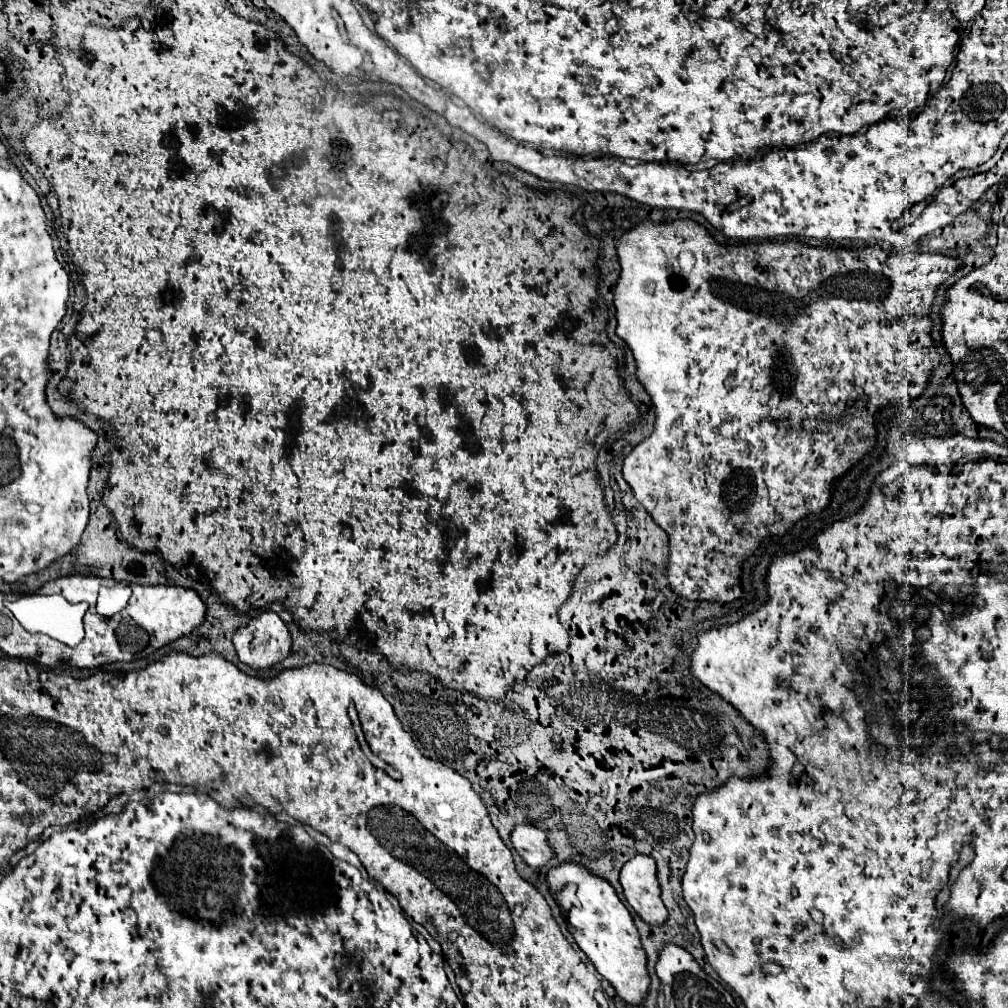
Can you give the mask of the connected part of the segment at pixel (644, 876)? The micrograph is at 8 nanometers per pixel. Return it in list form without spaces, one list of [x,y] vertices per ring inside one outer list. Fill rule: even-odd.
[[[640,853],[634,855],[620,871],[620,885],[624,889],[626,901],[646,923],[664,923],[664,917],[668,917],[668,913],[660,899],[656,863],[652,857]]]

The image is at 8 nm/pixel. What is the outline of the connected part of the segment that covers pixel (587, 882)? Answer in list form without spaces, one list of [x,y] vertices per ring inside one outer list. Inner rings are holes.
[[[564,861],[556,867],[552,867],[546,875],[546,883],[550,887],[550,893],[554,895],[560,887],[566,883],[574,883],[578,907],[572,907],[566,913],[568,931],[572,933],[578,947],[586,953],[586,957],[592,961],[596,971],[610,981],[610,985],[616,989],[616,993],[632,1005],[638,1005],[644,1001],[644,995],[648,991],[650,979],[646,971],[646,955],[638,937],[638,931],[634,927],[630,911],[624,907],[624,903],[618,899],[614,887],[604,879],[588,871],[588,867],[576,863],[576,861]]]

